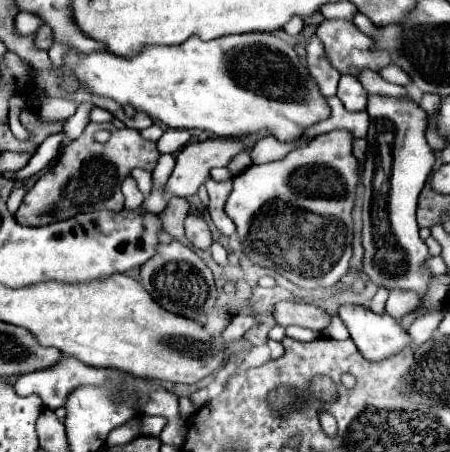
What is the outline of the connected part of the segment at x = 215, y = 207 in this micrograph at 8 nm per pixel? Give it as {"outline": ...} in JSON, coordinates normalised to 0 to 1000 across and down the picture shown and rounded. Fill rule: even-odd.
{"outline":[[[464,394],[460,403],[460,425],[464,425],[464,478],[473,487],[473,496],[500,518],[513,522],[522,518],[522,496],[513,491],[513,482],[504,482],[504,473],[496,469],[500,442],[513,429],[513,403],[478,403]]]}

